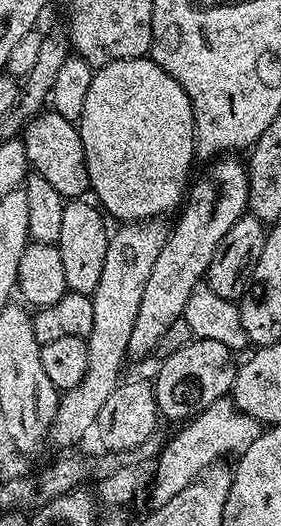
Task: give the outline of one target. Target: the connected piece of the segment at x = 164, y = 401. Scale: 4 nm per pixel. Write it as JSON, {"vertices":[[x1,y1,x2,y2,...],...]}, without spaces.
{"vertices":[[193,339,181,351,162,358,159,374,153,377,160,414,171,421,186,422,217,399,228,396,235,385,236,354,217,339]]}

